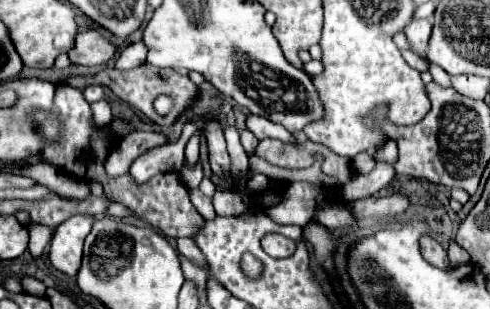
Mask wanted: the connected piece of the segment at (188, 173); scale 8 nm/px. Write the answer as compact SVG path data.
M201 161L197 165L183 167L179 171L179 175L181 175L181 181L183 181L183 185L187 189L197 189L201 185L201 181L203 181L203 165L201 165Z

